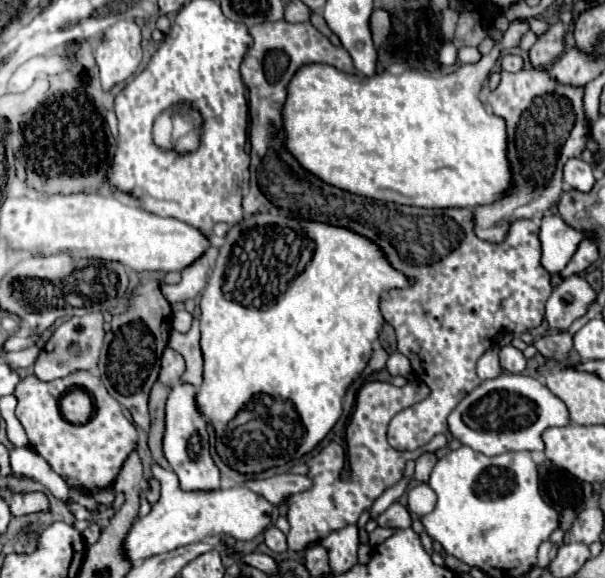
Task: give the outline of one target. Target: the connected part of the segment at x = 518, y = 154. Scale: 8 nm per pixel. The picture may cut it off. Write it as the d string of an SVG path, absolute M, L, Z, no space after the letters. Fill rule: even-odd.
M520 69L516 73L502 71L500 85L488 93L492 111L504 113L508 133L508 163L512 173L512 187L494 203L478 205L474 209L474 233L480 239L500 243L506 239L506 231L522 213L526 201L540 199L544 203L544 191L554 175L560 173L568 157L580 157L588 139L588 125L582 109L582 89L570 89L570 85L554 85L546 77L546 69Z

